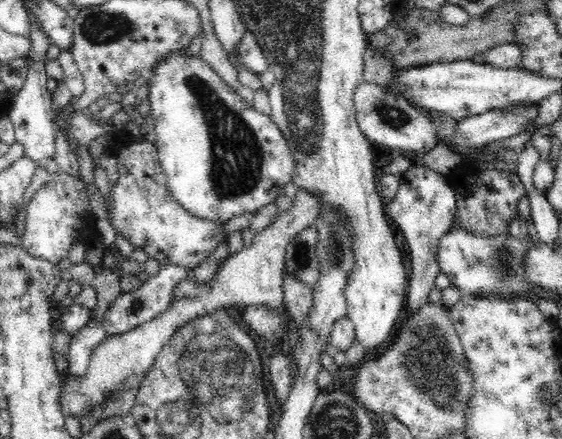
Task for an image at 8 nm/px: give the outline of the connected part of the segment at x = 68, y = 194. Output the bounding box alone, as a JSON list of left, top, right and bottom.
[19,169,98,264]

